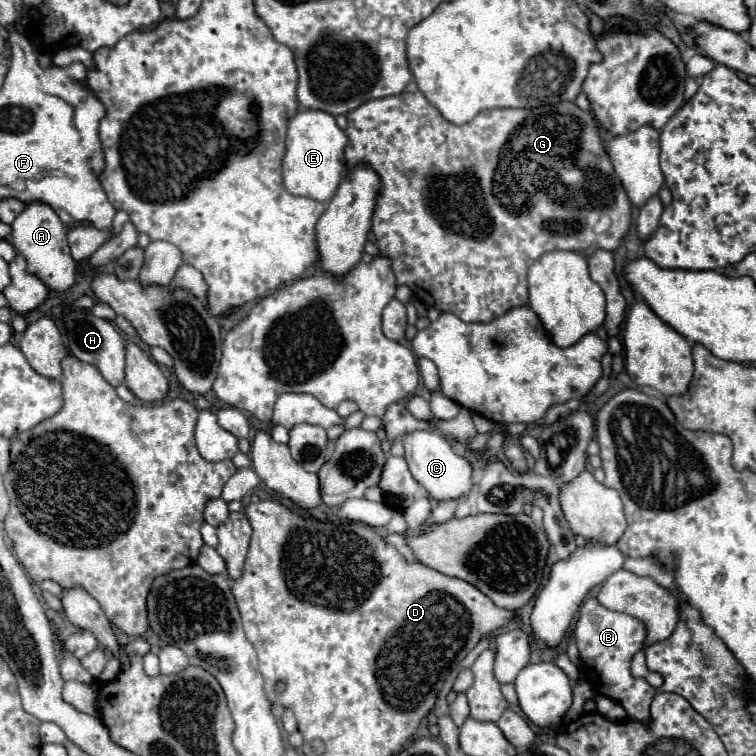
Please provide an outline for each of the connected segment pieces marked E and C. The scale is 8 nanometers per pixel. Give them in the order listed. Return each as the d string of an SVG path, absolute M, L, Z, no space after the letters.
M300 109L288 119L286 153L282 159L284 187L292 195L304 195L316 201L330 201L346 173L344 147L348 143L346 133L336 125L334 115L320 109Z
M412 431L404 437L404 449L406 449L406 461L408 461L408 467L410 467L410 473L412 477L428 491L428 497L430 499L436 499L436 501L458 501L462 497L466 497L472 487L474 487L474 467L472 463L454 453L450 443L438 435L436 431Z

